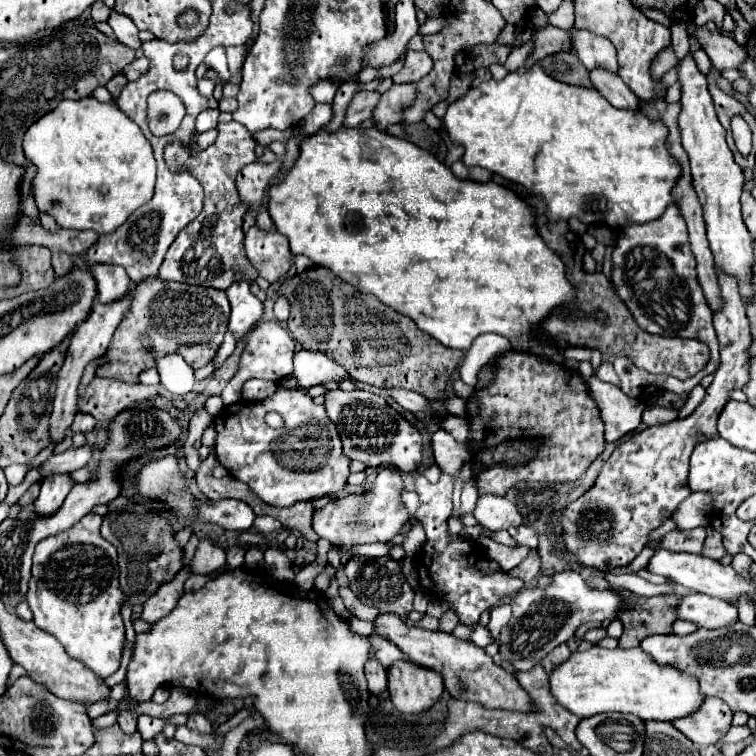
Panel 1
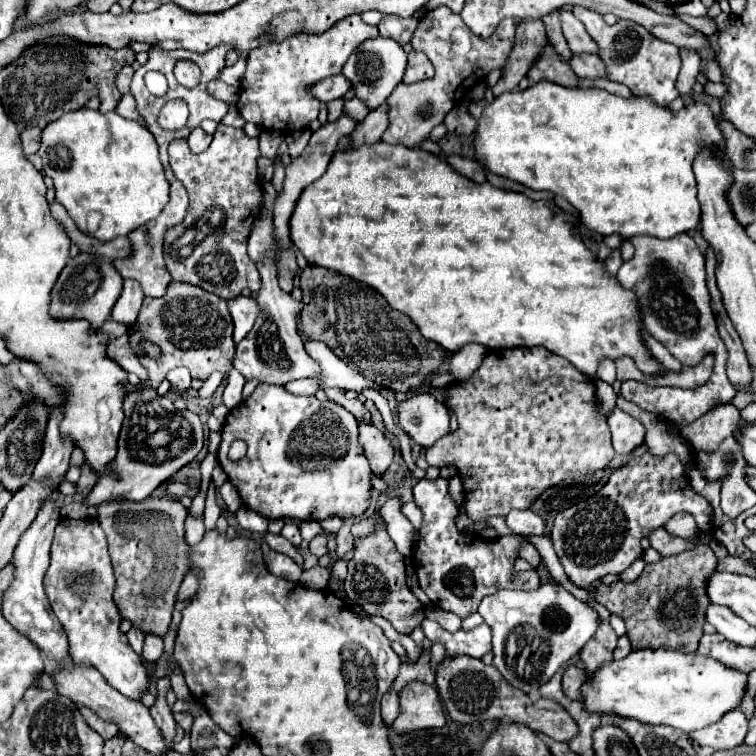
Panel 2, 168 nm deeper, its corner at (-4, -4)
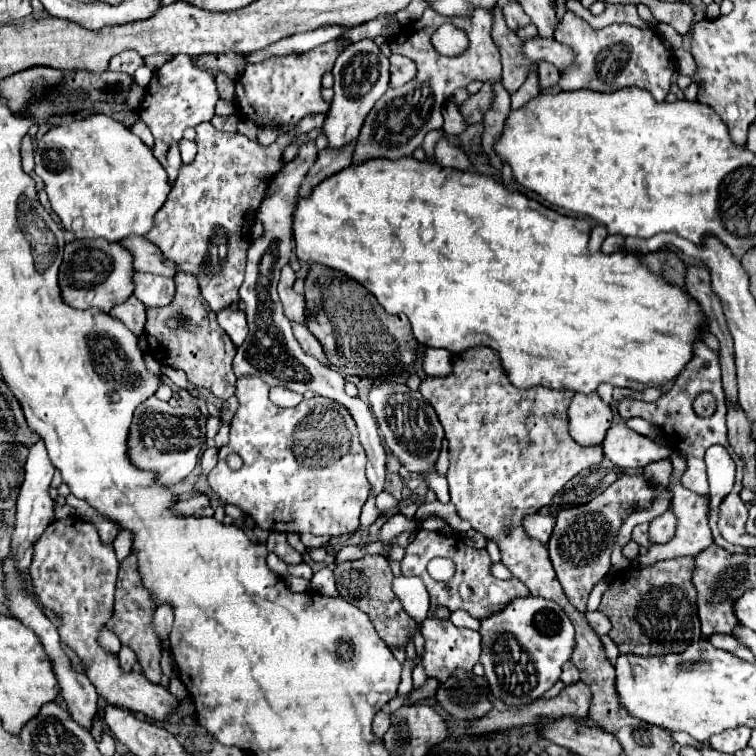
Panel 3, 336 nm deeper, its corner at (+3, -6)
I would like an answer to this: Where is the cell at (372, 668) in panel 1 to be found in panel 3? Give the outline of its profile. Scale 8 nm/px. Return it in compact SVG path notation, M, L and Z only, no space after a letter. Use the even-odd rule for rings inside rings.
M381 710L381 712L377 712L375 718L373 718L373 732L375 732L377 736L383 736L383 734L387 732L387 728L389 728L389 712Z

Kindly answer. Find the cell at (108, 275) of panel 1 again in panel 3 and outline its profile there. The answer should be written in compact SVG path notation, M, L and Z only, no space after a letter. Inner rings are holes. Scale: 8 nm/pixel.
M133 294L131 298L127 298L123 304L115 306L109 314L117 320L121 320L129 330L137 335L142 335L145 325L145 306L143 302Z

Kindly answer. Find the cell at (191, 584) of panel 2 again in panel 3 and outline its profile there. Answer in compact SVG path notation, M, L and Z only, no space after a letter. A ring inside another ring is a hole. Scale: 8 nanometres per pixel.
M167 602L161 604L161 606L157 606L153 624L155 624L155 630L157 630L159 638L165 640L169 636L169 632L171 632L171 626L173 626L173 608Z

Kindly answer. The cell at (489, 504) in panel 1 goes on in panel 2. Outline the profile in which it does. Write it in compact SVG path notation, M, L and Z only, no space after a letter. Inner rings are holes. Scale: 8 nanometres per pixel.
M512 510L506 516L506 524L516 534L536 534L536 536L546 534L546 522L532 510Z

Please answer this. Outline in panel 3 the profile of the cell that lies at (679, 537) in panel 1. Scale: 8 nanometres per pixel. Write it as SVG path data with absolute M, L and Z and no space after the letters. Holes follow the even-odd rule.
M639 524L639 526L635 526L635 528L633 528L633 536L631 536L637 544L641 544L641 546L645 546L645 548L653 546L653 542L649 540L647 530L649 530L649 524Z

